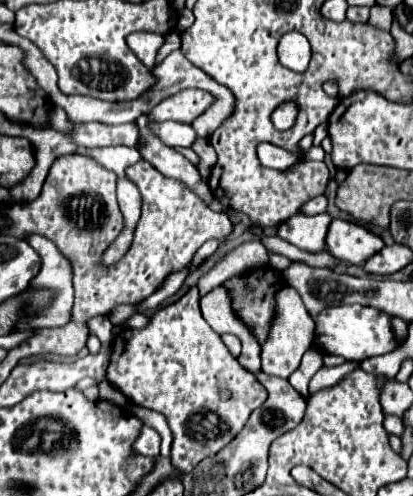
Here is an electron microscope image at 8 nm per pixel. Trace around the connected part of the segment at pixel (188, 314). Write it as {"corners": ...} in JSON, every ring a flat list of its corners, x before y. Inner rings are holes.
{"corners":[[192,286,178,302,156,310,150,322,140,330,122,330,112,344,112,358,108,366,108,380,116,386,130,402,156,410,166,416,168,426,174,434,172,442,172,464,182,474,192,472,200,460,218,454,232,438,244,428,254,408,262,406,268,398,264,386,228,352,222,338,208,326,200,314,198,288]]}

